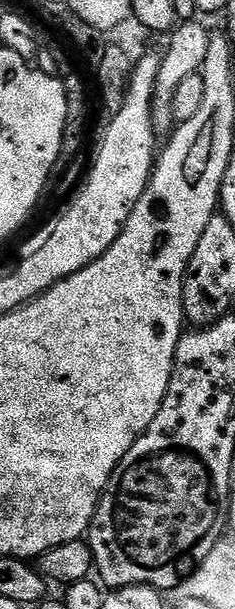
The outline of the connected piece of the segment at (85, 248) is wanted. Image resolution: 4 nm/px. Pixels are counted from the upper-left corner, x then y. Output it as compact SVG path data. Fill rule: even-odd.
M160 52L136 58L125 91L125 106L111 117L101 137L97 158L89 169L89 178L82 183L81 190L74 195L49 238L36 246L39 252L45 253L45 285L49 288L83 271L83 267L95 263L95 259L109 250L111 243L119 239L127 219L131 219L131 211L135 211L135 203L139 203L149 185L159 156L159 133L153 124L153 96L161 60Z

